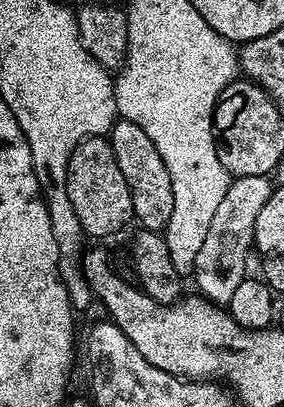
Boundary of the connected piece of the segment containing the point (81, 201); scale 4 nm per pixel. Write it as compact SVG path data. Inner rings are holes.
M89 136L71 154L67 174L67 194L71 194L71 206L79 214L86 237L113 236L125 223L133 220L133 203L127 178L115 162L108 139L104 136Z

